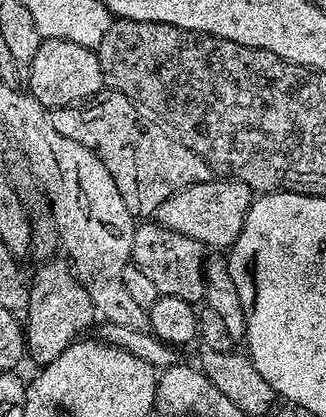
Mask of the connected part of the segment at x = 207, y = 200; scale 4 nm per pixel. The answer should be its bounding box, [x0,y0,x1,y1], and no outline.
[156,180,252,248]

